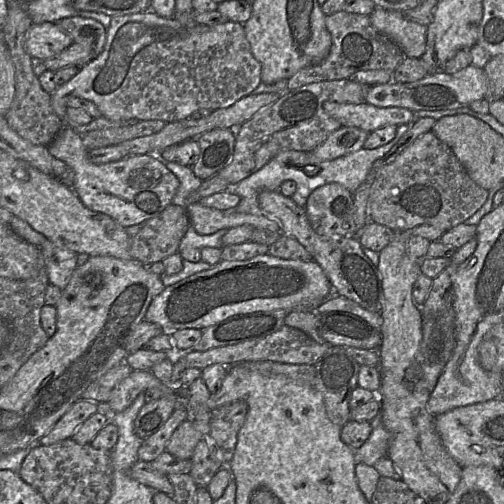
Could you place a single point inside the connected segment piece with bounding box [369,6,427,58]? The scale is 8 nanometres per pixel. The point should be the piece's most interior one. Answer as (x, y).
(410, 36)

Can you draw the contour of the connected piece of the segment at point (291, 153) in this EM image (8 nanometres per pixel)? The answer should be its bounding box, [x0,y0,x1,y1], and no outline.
[233,124,409,212]

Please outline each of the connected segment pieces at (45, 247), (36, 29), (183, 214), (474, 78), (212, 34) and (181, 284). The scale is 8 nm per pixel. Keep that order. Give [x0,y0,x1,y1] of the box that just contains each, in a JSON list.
[[40,239,78,290],[26,22,73,60],[131,205,189,265],[366,64,487,112],[51,10,261,123],[144,254,333,332]]

